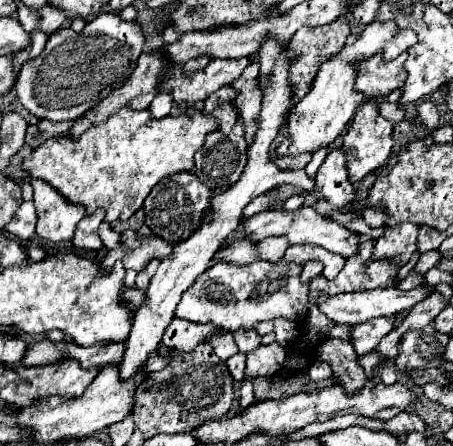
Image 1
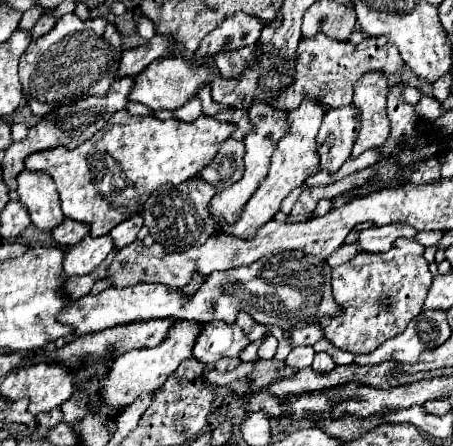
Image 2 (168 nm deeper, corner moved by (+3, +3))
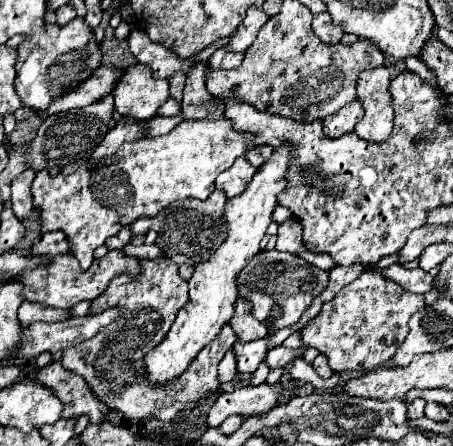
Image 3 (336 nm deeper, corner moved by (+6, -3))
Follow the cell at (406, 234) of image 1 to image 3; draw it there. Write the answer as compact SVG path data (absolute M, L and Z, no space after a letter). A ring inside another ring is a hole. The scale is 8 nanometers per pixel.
M364 272L352 284L344 286L334 296L334 300L326 302L322 306L320 314L304 326L304 344L320 350L330 360L332 370L366 370L366 372L370 372L394 356L396 348L404 342L404 336L408 334L408 320L422 306L424 306L422 294L408 292L400 284L396 284L390 278L380 276L378 272Z

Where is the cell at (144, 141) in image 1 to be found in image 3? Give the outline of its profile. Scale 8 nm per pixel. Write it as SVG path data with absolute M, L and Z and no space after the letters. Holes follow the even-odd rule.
M184 120L166 136L156 138L140 138L132 142L124 142L122 148L116 152L114 162L104 162L96 168L80 168L78 172L64 176L64 174L50 174L48 170L40 170L32 182L32 196L34 206L42 208L42 232L62 230L72 246L72 256L80 262L82 270L86 270L94 260L94 250L102 246L110 236L118 234L118 230L126 224L132 224L140 216L156 216L168 204L182 200L182 198L198 198L206 200L208 194L214 190L216 176L230 168L230 164L242 156L248 148L254 148L254 138L246 132L234 130L232 120Z

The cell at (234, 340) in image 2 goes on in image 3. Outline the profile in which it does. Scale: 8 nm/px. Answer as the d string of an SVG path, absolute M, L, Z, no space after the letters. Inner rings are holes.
M236 340L232 344L232 352L236 356L238 372L256 372L258 364L268 354L268 348L266 348L266 340L254 340L254 342Z

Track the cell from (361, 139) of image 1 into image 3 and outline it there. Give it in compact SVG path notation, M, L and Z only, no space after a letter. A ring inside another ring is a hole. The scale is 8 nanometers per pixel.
M386 66L364 70L358 76L358 100L364 106L364 118L356 124L354 132L366 142L380 144L388 140L392 130L392 96L388 92L390 72Z

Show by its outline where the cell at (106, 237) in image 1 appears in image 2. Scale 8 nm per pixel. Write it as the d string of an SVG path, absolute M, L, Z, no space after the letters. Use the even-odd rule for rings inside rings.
M87 234L77 246L67 246L65 248L63 270L65 270L67 276L89 274L93 268L97 268L107 258L107 254L111 250L113 250L111 236L91 238Z

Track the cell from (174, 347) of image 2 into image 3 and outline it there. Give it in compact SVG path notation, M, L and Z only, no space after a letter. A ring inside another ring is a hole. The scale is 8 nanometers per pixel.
M284 142L272 150L272 156L256 170L250 186L246 192L242 192L236 198L230 198L224 206L224 218L228 222L228 234L226 240L214 250L214 254L206 260L194 266L194 274L188 280L190 286L190 300L184 308L178 310L176 320L164 340L152 348L144 356L144 374L146 382L152 386L166 384L174 378L178 378L198 356L198 352L212 342L224 324L234 314L234 302L238 298L236 290L236 276L238 272L252 260L252 256L260 250L260 240L266 234L266 228L272 222L272 212L278 206L278 194L286 190L286 170L290 164L290 152L294 146L290 142Z

